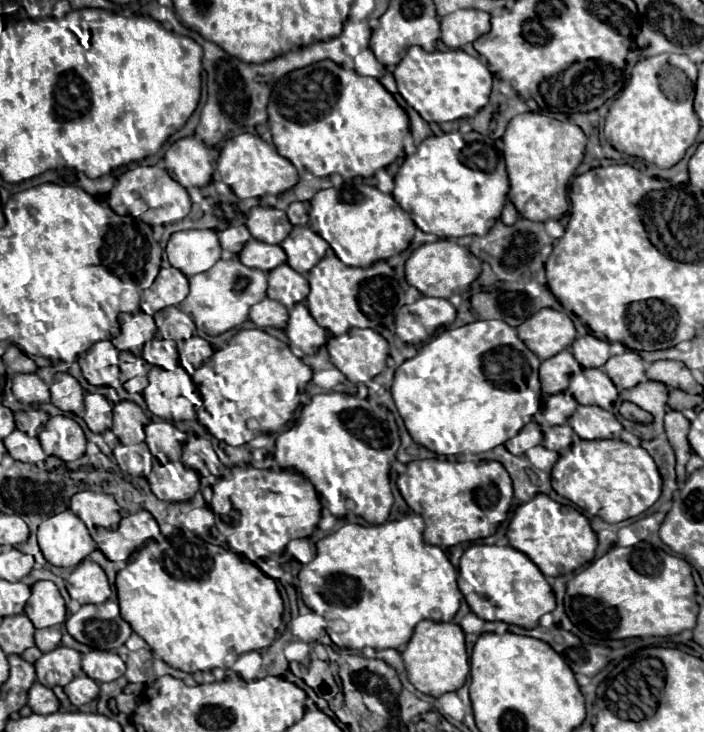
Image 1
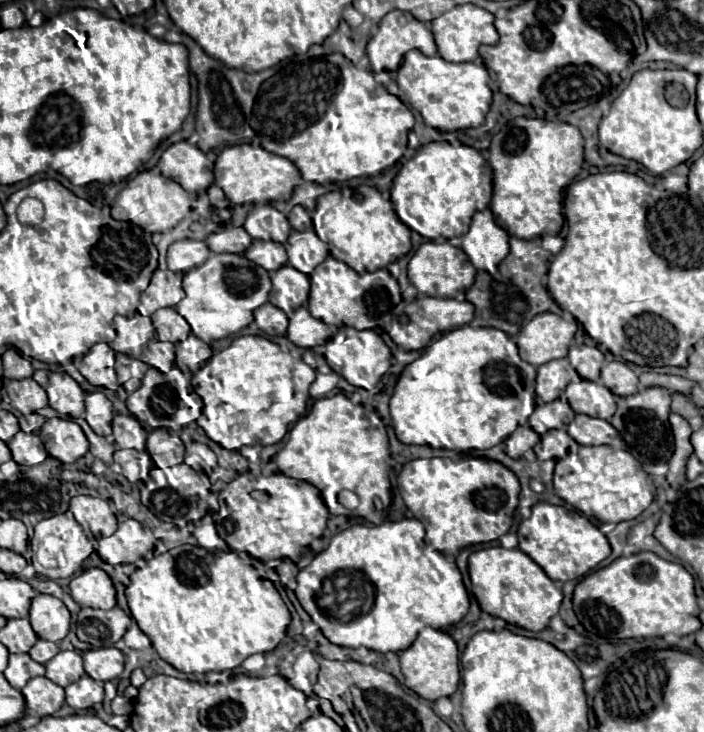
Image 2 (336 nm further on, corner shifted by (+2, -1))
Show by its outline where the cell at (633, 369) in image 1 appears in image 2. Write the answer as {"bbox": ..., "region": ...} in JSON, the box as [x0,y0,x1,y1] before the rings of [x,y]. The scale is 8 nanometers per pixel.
{"bbox":[600,360,638,396],"region":[[[616,360],[608,362],[602,368],[600,380],[612,394],[618,394],[618,396],[630,396],[638,392],[638,376],[624,362],[616,362]]]}

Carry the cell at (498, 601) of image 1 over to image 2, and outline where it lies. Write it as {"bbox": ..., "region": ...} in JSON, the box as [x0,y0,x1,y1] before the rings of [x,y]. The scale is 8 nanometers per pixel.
{"bbox":[468,548,562,632],"region":[[[482,548],[468,558],[472,592],[484,612],[502,618],[508,624],[538,632],[544,630],[550,618],[560,610],[562,590],[546,576],[546,572],[519,548]]]}

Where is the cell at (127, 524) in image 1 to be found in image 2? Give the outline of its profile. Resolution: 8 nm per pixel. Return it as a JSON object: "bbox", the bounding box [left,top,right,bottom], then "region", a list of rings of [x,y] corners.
{"bbox":[98,507,156,564],"region":[[[116,507],[115,509],[118,530],[108,538],[102,537],[100,546],[98,546],[98,554],[108,564],[136,562],[138,558],[142,558],[146,552],[150,552],[154,548],[156,538],[154,538],[154,534],[148,526],[144,526],[138,520],[128,518],[125,514],[119,512]]]}

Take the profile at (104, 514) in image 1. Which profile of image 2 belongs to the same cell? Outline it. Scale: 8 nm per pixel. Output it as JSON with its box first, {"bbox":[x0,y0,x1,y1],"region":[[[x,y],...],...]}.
{"bbox":[70,496,116,538],"region":[[[74,496],[70,500],[70,512],[80,524],[88,524],[94,538],[110,536],[116,532],[116,514],[102,498]]]}

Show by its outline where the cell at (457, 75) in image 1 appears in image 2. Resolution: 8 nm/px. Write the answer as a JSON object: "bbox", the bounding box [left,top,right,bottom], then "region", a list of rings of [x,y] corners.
{"bbox":[396,50,492,132],"region":[[[410,50],[398,68],[396,78],[404,102],[418,110],[424,122],[432,128],[452,132],[464,128],[476,128],[484,122],[484,116],[492,102],[490,74],[484,64],[462,62],[452,64],[440,56],[424,56],[420,50]]]}

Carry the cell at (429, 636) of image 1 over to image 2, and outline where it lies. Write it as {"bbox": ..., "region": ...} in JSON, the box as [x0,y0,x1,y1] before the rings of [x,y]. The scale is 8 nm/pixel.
{"bbox":[400,628,460,702],"region":[[[424,628],[414,640],[414,644],[400,654],[400,666],[406,678],[406,686],[426,700],[434,702],[442,696],[452,696],[458,690],[458,684],[460,684],[458,646],[452,640],[452,636],[448,636],[442,630]]]}

